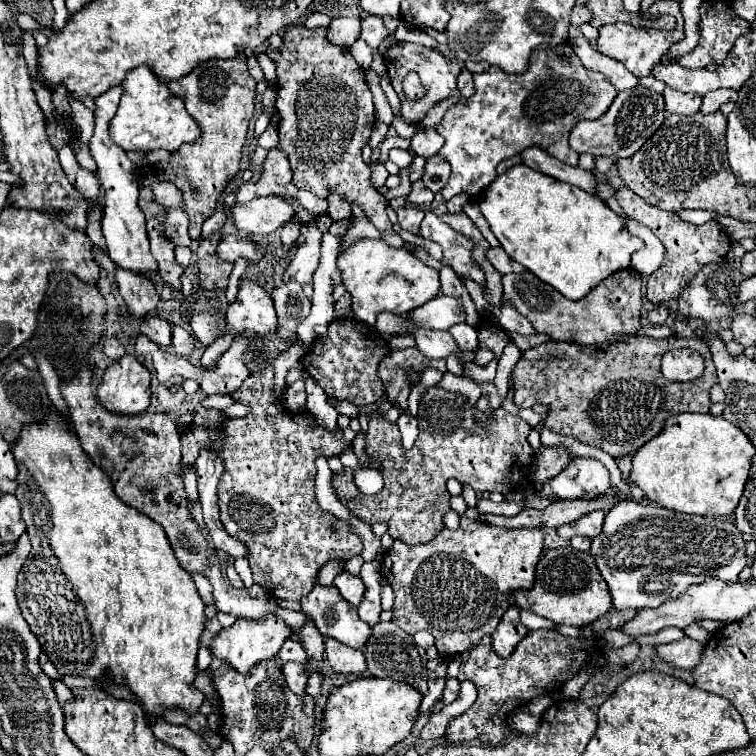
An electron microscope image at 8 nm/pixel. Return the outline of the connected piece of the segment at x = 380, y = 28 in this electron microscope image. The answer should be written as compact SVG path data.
M365 17L361 21L363 25L363 31L361 31L361 39L365 41L371 47L371 49L377 49L381 39L385 39L389 35L389 31L385 29L383 25L383 19L381 17Z

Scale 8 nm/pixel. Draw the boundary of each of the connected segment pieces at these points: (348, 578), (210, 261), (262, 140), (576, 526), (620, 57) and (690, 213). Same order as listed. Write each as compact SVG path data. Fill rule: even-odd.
M343 571L343 573L339 573L339 575L335 577L333 585L339 589L339 593L341 593L353 607L357 607L357 605L361 603L363 593L365 593L365 591L363 591L365 585L363 585L361 577L355 577L355 575Z
M211 233L201 239L197 255L199 255L199 281L207 291L225 289L229 283L229 275L233 271L233 263L221 261L215 253L215 241L221 241L221 233Z
M269 125L269 127L267 127L267 131L265 131L263 135L259 136L258 144L259 146L266 148L266 150L270 150L276 148L278 141L277 128L273 125Z
M593 511L593 515L585 515L583 519L577 519L577 523L567 523L565 527L557 529L557 535L561 539L571 539L575 535L583 535L583 537L593 539L601 533L603 519L605 519L603 511Z
M681 13L678 15L677 25L673 31L657 31L657 29L637 29L629 23L611 23L611 25L603 25L599 29L599 37L597 37L597 51L601 51L603 55L609 55L613 59L617 59L619 63L625 65L625 69L629 69L635 77L645 77L651 75L653 67L657 63L661 63L663 55L667 53L667 49L671 47L673 41L679 41L684 37L684 19Z
M683 210L677 212L680 219L695 225L702 225L703 223L713 220L717 217L717 213L703 210Z

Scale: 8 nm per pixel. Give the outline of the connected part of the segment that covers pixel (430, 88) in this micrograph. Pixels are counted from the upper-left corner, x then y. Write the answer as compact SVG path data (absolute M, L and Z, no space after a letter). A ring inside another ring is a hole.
M397 43L393 45L389 51L385 51L385 63L387 63L387 75L393 83L393 89L397 91L399 99L401 99L401 117L409 123L419 123L425 113L435 105L439 103L441 99L447 99L447 97L459 97L459 89L457 89L457 75L461 73L461 63L457 61L451 61L447 59L445 55L441 55L439 51L435 49L427 49L423 45L417 45L417 43ZM409 71L417 71L419 77L421 77L421 83L423 87L427 89L427 95L421 99L421 101L409 101L405 99L403 95L403 89L401 89L401 81L403 77L409 73Z

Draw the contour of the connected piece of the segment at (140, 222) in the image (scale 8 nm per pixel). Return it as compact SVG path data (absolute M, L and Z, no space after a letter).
M113 87L105 91L101 97L95 99L97 109L95 109L95 133L89 141L89 149L93 159L97 161L97 177L105 189L103 203L105 203L105 215L103 215L103 235L109 247L109 259L131 273L143 275L147 279L155 279L159 269L157 261L153 259L149 251L149 237L145 231L145 215L137 207L137 197L139 197L139 185L135 179L135 165L127 159L125 151L117 147L111 137L109 137L109 121L113 119L113 113L117 111L117 103L121 99L123 87Z

